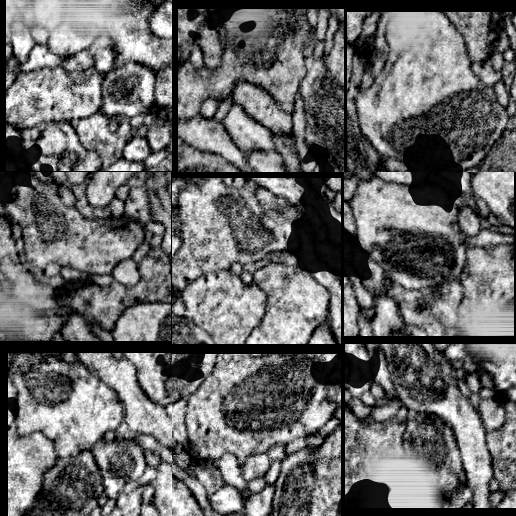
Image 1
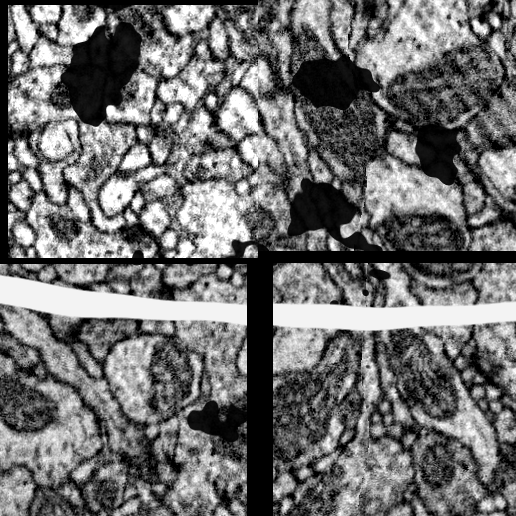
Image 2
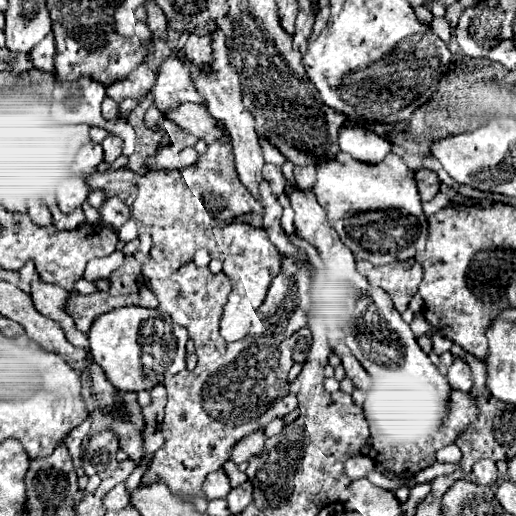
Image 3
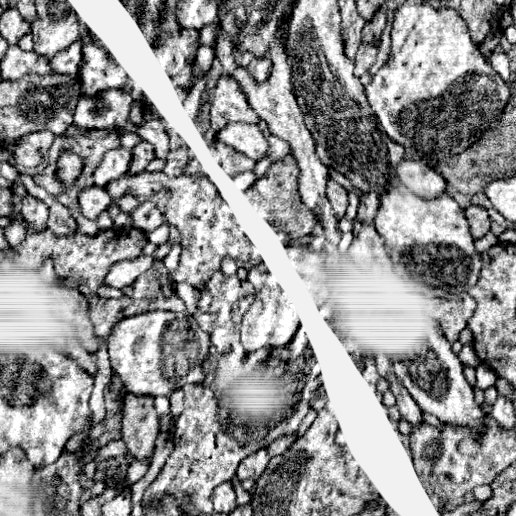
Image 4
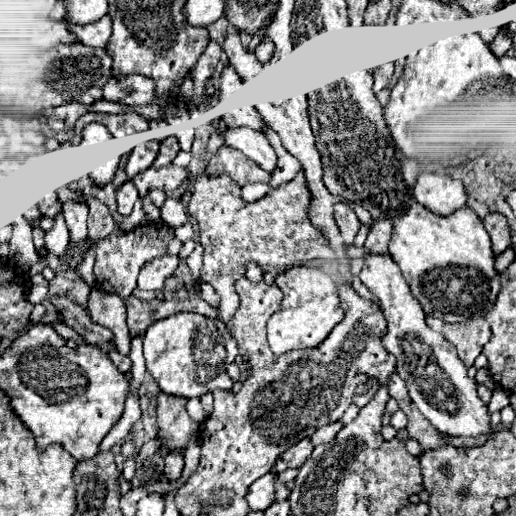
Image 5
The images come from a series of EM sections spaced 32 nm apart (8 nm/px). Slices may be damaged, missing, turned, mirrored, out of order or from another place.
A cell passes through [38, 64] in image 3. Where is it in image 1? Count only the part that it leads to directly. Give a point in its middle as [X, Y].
[102, 48]

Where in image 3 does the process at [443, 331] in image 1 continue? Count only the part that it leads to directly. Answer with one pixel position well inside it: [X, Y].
[401, 279]

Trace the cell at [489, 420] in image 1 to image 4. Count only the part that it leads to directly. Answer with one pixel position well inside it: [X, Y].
[504, 411]

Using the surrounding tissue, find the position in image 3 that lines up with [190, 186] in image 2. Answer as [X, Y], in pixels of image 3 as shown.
[145, 178]

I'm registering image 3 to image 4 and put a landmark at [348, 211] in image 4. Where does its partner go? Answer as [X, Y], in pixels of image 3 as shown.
[286, 188]

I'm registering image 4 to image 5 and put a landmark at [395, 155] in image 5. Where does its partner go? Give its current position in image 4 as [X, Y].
[382, 138]

